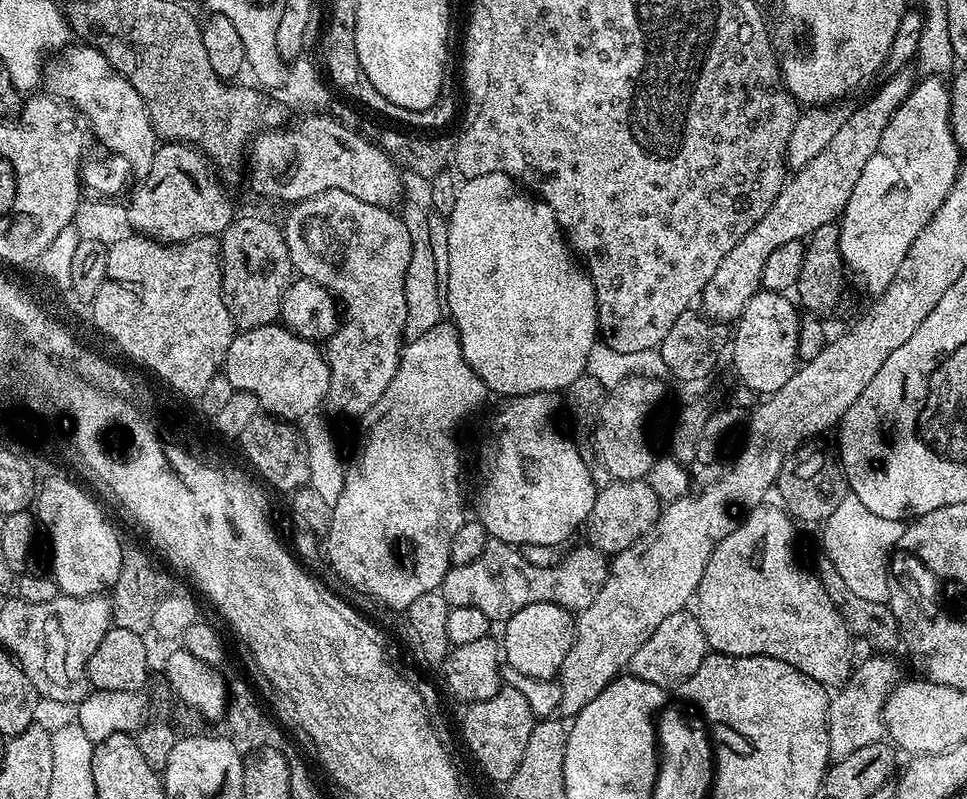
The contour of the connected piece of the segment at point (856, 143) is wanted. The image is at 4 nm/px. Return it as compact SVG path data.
M907 66L891 73L887 77L889 80L861 108L853 107L850 118L842 122L838 134L834 134L826 150L787 177L784 189L778 198L774 198L770 210L766 210L754 230L750 230L750 234L746 234L746 238L742 238L742 242L738 242L738 246L726 254L726 258L722 258L714 278L710 278L704 287L702 301L709 317L720 322L739 320L742 310L746 310L746 302L750 302L750 298L761 291L762 266L766 266L766 258L770 258L770 253L786 242L810 237L820 226L839 221L846 210L846 202L850 202L854 182L858 182L858 174L862 174L862 166L866 166L866 158L878 150L878 138L882 138L882 130L886 130L890 118L910 94L914 83L911 70Z

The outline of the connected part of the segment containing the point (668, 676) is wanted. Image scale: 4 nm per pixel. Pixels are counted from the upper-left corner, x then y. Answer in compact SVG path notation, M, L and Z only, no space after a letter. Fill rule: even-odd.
M685 610L678 614L670 614L670 618L665 618L658 625L658 630L654 630L654 634L650 634L650 638L646 638L642 646L638 646L638 654L634 654L627 671L668 690L671 689L671 684L672 687L678 686L686 678L690 678L690 674L694 674L694 670L698 670L698 666L702 666L702 662L709 655L710 649L706 642L706 634L702 634L700 620L691 611Z

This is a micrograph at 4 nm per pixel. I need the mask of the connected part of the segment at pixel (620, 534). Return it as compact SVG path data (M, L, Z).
M612 480L601 487L594 498L594 506L586 521L588 528L587 543L605 554L615 554L626 550L639 536L644 536L651 530L652 524L659 518L661 501L657 499L643 480Z

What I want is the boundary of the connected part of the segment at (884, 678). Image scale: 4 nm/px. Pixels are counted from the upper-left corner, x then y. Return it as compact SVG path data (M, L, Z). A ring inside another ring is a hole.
M872 654L869 660L855 665L852 675L835 689L828 702L828 751L832 760L846 758L862 746L884 740L884 707L889 691L896 687L901 679L900 668L888 654Z

